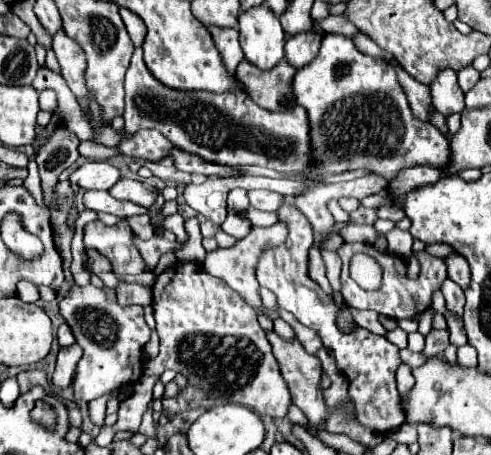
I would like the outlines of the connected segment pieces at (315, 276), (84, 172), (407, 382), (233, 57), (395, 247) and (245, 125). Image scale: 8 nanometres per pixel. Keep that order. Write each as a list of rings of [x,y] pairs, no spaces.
[[[312,246],[310,254],[308,254],[308,276],[322,288],[322,290],[330,290],[330,282],[326,278],[326,268],[320,256],[320,248]]]
[[[86,162],[70,174],[70,184],[84,190],[110,190],[120,178],[120,170],[110,162]]]
[[[406,364],[398,366],[398,370],[396,370],[396,382],[398,382],[398,392],[400,394],[406,394],[410,390],[410,386],[414,384],[414,376],[412,376],[410,366],[406,366]]]
[[[210,26],[210,34],[216,42],[216,48],[220,50],[226,68],[230,74],[234,74],[234,68],[244,60],[244,54],[239,43],[239,31],[236,28],[216,28]]]
[[[392,228],[388,234],[386,234],[386,240],[388,240],[388,252],[394,254],[394,256],[400,256],[400,258],[408,258],[412,254],[412,236],[410,232],[404,232],[404,230],[398,230],[398,228]]]
[[[136,48],[132,54],[124,88],[124,140],[132,138],[140,128],[156,128],[172,144],[178,142],[182,150],[190,150],[190,154],[198,154],[208,162],[226,166],[256,164],[292,174],[306,174],[306,166],[310,166],[306,110],[300,106],[282,112],[270,112],[252,102],[244,92],[178,94],[178,90],[166,90],[166,86],[150,78],[150,72],[142,62],[142,48]]]

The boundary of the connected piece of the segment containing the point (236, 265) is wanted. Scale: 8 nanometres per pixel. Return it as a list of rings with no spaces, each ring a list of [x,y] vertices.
[[[274,224],[270,228],[252,228],[252,232],[238,240],[234,246],[230,248],[218,248],[210,254],[206,254],[204,262],[202,262],[202,268],[210,274],[210,276],[216,276],[216,278],[222,278],[230,288],[234,288],[252,308],[260,308],[264,314],[268,314],[270,318],[278,318],[278,312],[272,312],[272,310],[266,310],[260,302],[260,294],[258,294],[258,280],[256,280],[256,274],[254,274],[254,268],[256,268],[256,262],[258,262],[258,254],[262,250],[262,246],[266,246],[266,242],[284,242],[286,240],[286,226],[280,224]]]

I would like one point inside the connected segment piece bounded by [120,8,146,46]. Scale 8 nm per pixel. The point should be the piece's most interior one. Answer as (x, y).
(135, 24)

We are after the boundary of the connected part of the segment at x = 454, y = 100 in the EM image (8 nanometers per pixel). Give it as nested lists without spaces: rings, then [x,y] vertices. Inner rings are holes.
[[[444,70],[442,74],[438,74],[438,78],[430,84],[430,94],[432,94],[434,108],[444,116],[462,112],[466,108],[464,92],[458,86],[454,70]]]

